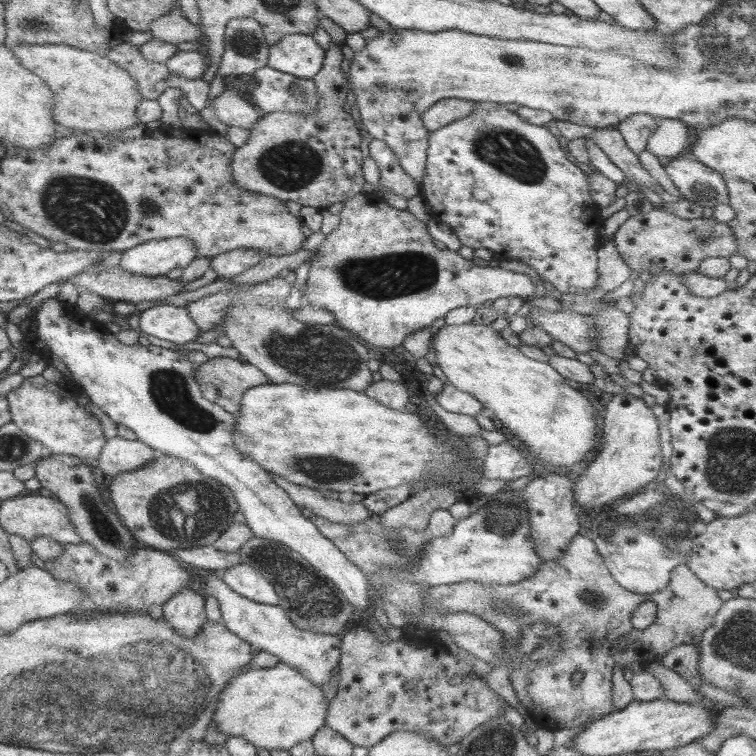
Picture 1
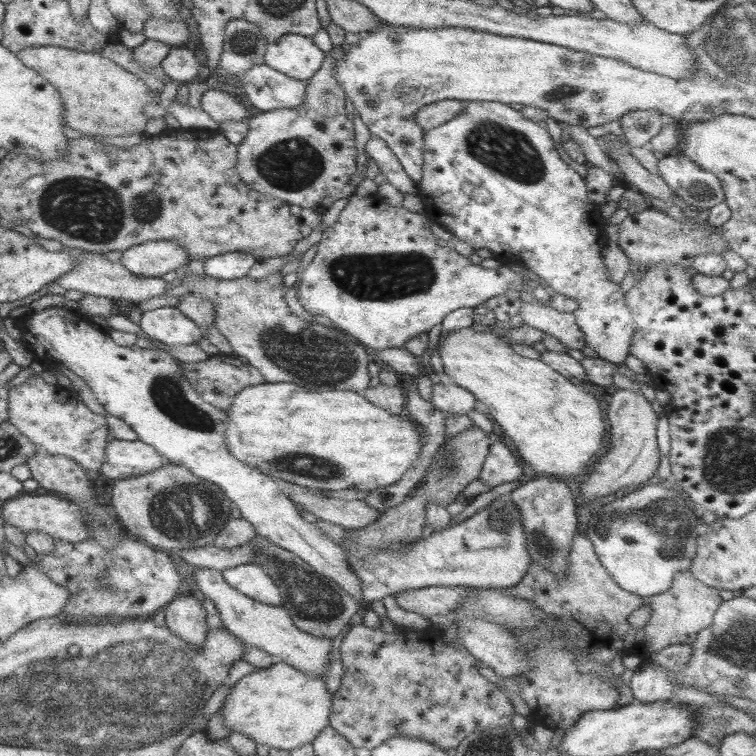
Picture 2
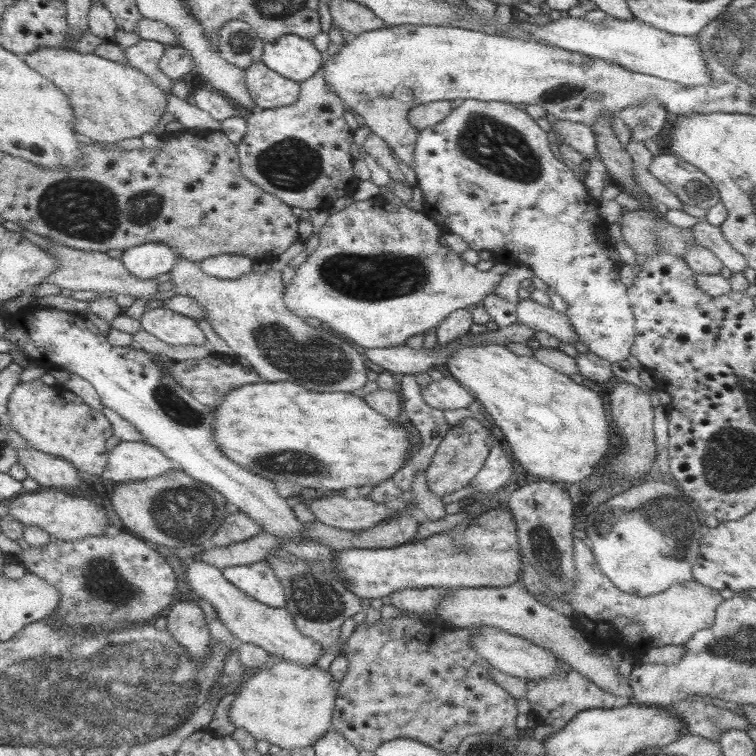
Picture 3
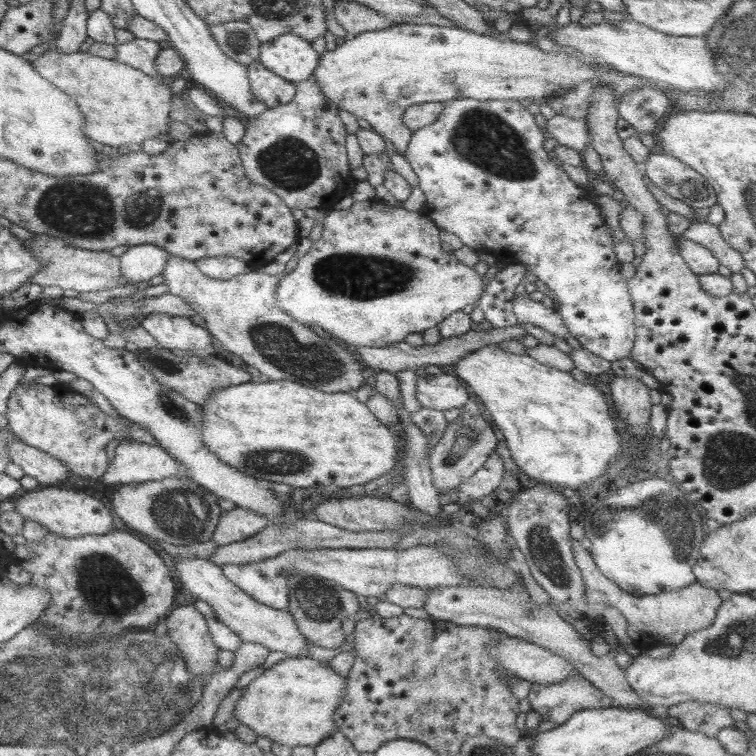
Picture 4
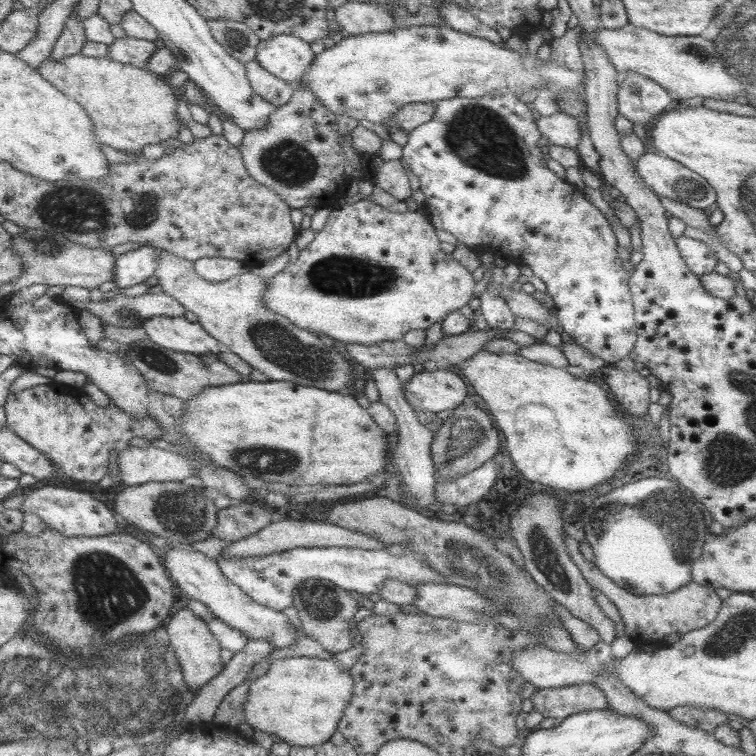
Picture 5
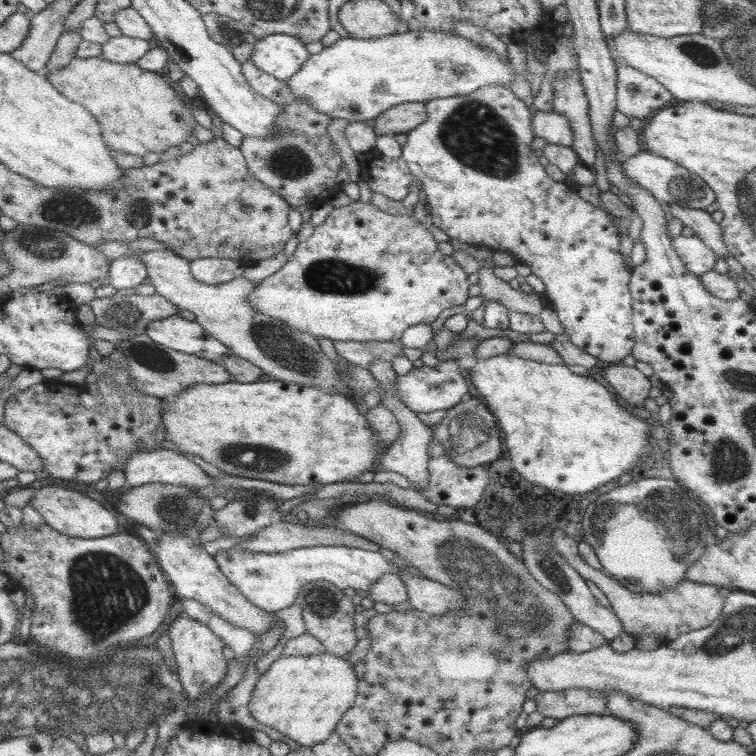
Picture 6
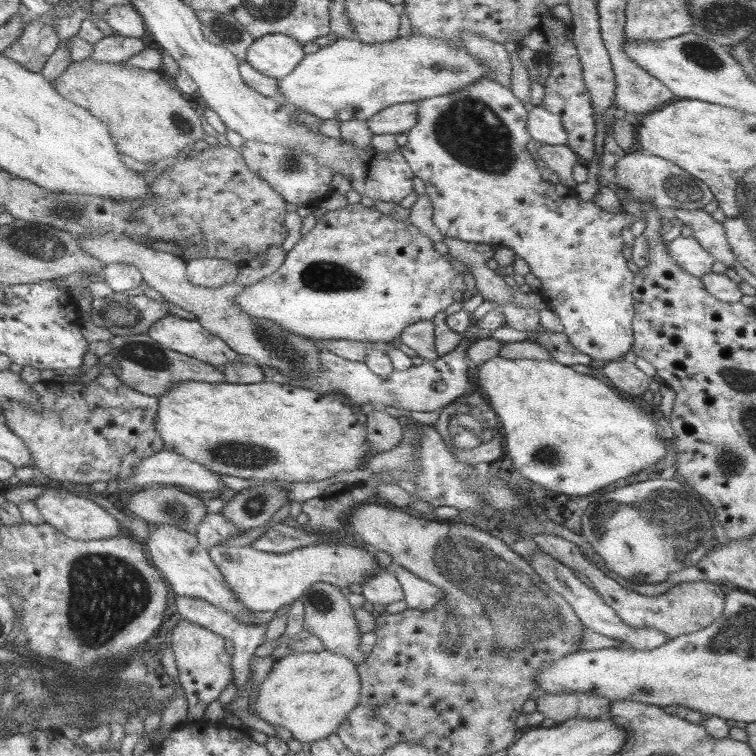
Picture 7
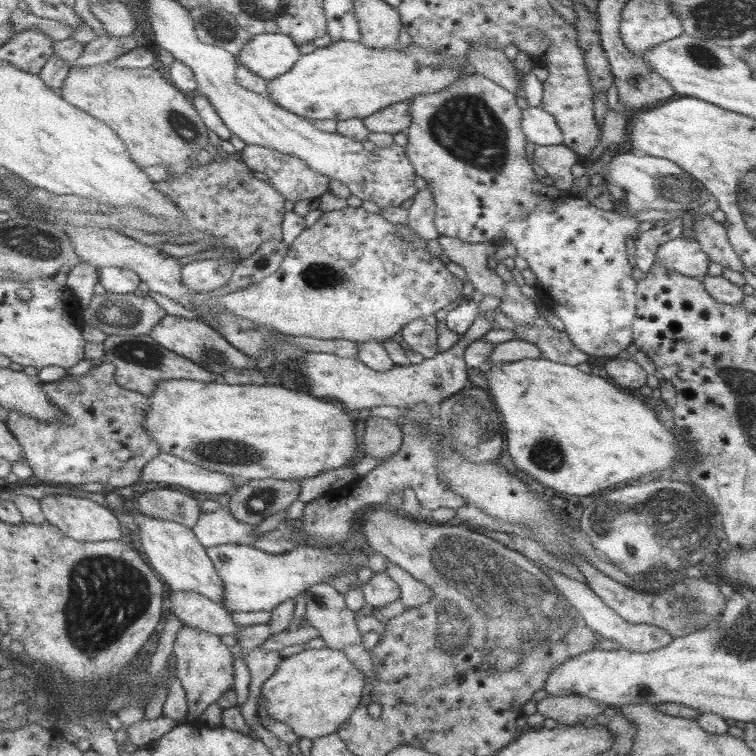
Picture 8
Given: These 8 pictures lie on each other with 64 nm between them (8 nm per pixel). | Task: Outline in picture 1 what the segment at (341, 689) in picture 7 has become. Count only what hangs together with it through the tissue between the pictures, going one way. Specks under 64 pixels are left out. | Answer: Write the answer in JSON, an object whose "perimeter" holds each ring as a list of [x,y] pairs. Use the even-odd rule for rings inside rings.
{"perimeter":[[[280,662],[274,668],[253,668],[228,681],[219,692],[211,720],[228,737],[241,736],[256,748],[289,750],[298,742],[311,739],[325,725],[328,709],[322,687]]]}

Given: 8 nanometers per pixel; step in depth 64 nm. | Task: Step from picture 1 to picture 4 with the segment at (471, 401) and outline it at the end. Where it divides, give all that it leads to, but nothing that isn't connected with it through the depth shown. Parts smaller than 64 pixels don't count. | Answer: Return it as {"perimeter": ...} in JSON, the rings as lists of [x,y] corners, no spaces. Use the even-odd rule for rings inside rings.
{"perimeter":[[[443,369],[439,375],[417,376],[416,402],[424,408],[438,412],[453,408],[464,408],[469,399],[462,380],[451,371]]]}

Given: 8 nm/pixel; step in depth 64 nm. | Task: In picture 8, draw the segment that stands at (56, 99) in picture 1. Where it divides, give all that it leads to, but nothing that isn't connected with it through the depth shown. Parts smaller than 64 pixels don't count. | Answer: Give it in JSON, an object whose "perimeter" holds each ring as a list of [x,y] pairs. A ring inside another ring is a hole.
{"perimeter":[[[102,64],[96,66],[88,67],[71,67],[69,73],[65,78],[63,87],[58,92],[61,97],[66,101],[76,106],[80,110],[84,110],[85,113],[91,114],[94,118],[98,118],[108,125],[119,137],[122,142],[124,142],[125,147],[131,154],[131,158],[140,166],[158,166],[161,164],[169,172],[175,172],[178,169],[184,169],[185,166],[190,162],[190,160],[195,159],[197,153],[206,148],[209,144],[208,133],[206,126],[203,124],[203,120],[200,118],[198,111],[194,108],[192,101],[188,100],[186,95],[181,90],[178,90],[173,83],[168,83],[168,78],[165,78],[157,68],[120,68],[116,66],[110,66],[110,64]]]}

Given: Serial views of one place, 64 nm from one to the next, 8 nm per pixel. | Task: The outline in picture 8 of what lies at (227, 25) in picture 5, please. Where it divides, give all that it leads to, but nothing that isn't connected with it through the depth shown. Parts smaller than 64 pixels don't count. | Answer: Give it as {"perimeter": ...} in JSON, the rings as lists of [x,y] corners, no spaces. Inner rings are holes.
{"perimeter":[[[194,5],[189,13],[194,21],[196,34],[202,42],[222,48],[234,57],[240,55],[240,51],[252,37],[228,11]]]}

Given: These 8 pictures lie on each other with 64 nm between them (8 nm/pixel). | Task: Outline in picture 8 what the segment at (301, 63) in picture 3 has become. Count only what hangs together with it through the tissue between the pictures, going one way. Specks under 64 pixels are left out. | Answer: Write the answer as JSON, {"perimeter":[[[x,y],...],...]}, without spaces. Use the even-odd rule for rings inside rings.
{"perimeter":[[[268,31],[258,32],[251,37],[246,46],[240,51],[240,55],[234,57],[234,60],[236,60],[236,66],[246,66],[258,77],[270,81],[281,74],[286,74],[296,64],[301,56],[298,48],[299,45],[288,35]]]}

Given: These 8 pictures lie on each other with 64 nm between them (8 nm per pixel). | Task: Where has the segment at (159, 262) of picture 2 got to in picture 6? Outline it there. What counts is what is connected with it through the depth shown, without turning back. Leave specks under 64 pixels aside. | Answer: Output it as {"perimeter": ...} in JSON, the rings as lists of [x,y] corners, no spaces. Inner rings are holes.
{"perimeter":[[[130,255],[111,262],[106,282],[118,289],[119,292],[126,293],[144,282],[146,277],[147,268],[143,260],[136,255]]]}

